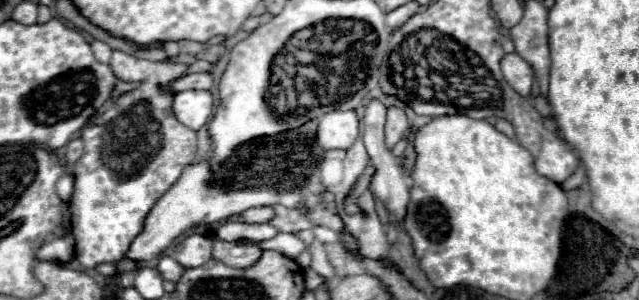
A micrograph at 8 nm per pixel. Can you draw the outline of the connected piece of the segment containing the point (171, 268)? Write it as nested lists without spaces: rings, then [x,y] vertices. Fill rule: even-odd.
[[[163,256],[163,258],[159,260],[157,270],[161,272],[161,276],[163,276],[165,280],[171,280],[171,282],[177,282],[177,280],[183,276],[183,272],[185,272],[185,268],[179,266],[179,262],[175,262],[171,256]]]

